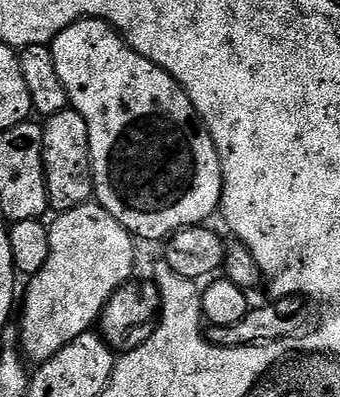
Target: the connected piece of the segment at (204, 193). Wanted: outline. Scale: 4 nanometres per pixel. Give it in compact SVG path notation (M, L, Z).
M76 20L67 30L63 30L53 39L52 45L53 57L55 58L55 70L59 70L59 82L69 95L69 102L74 112L79 113L83 122L87 122L87 134L89 135L89 161L93 167L93 190L96 203L102 204L122 226L131 233L138 241L141 240L161 240L168 241L169 237L175 232L182 232L185 228L196 228L204 225L205 220L212 212L216 213L221 207L221 191L223 190L223 174L221 173L221 155L215 150L213 139L205 131L198 115L193 110L193 104L187 98L187 94L155 62L140 56L138 52L133 51L108 24L101 20Z

